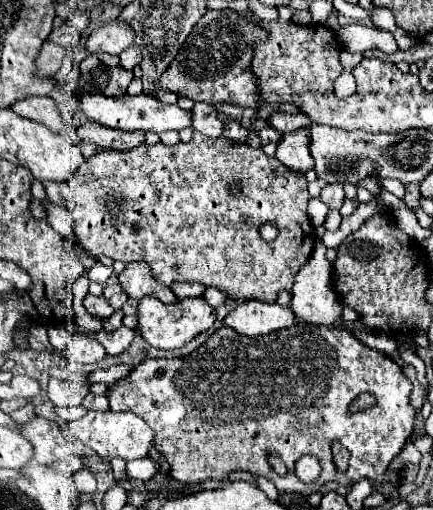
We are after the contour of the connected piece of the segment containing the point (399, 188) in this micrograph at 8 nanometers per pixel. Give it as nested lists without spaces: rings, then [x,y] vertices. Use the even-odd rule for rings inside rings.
[[[372,175],[372,179],[379,181],[384,189],[388,189],[390,193],[394,193],[398,199],[404,199],[406,191],[404,191],[404,185],[400,181],[396,181],[396,179],[380,179],[377,175],[376,177]]]

